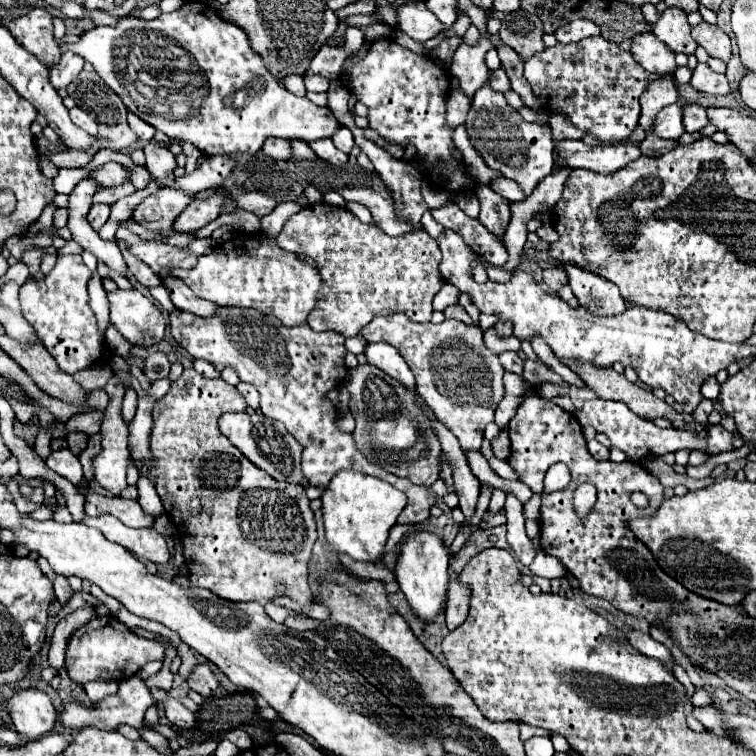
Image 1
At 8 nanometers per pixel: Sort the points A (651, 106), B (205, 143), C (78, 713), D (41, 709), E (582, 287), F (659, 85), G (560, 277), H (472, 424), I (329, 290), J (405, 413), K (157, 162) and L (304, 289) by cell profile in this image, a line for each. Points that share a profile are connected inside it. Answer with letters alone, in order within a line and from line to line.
A F
B
C
D
E
G
H
I
J
K
L

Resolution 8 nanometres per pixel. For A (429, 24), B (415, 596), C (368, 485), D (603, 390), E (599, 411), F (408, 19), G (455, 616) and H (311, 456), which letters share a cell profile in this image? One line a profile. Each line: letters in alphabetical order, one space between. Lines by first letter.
A F
B
C
D
E
G
H

